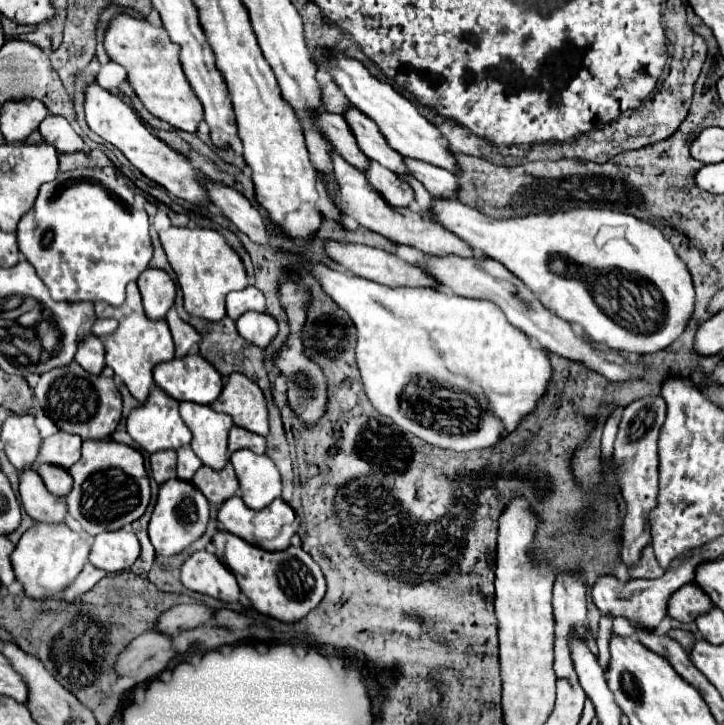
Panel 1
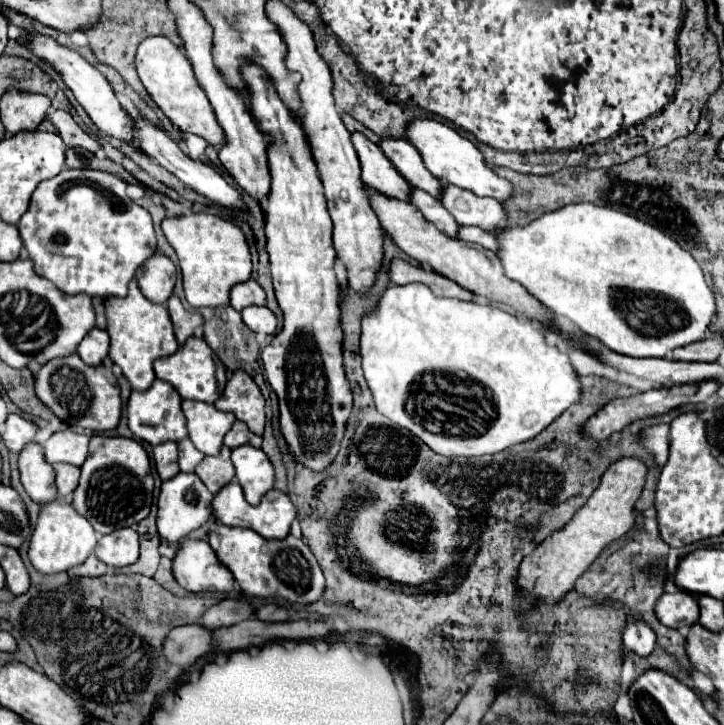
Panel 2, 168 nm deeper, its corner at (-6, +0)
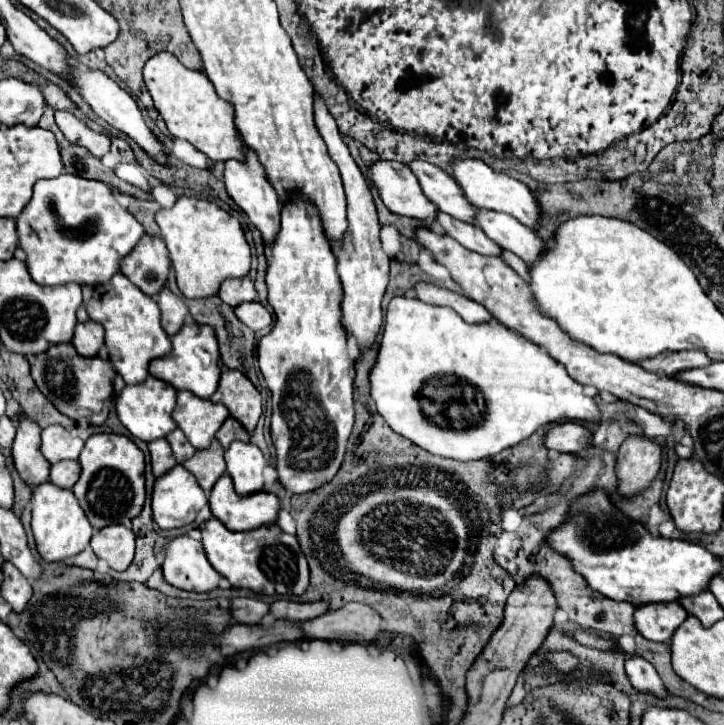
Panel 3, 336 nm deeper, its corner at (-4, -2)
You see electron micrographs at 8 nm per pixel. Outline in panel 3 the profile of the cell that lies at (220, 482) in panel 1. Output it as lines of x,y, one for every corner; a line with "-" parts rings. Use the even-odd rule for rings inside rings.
214,439
210,443
210,449
200,449
190,457
190,461
182,463
198,481
198,485
208,493
212,485
226,473
226,463
224,463
224,449
222,445

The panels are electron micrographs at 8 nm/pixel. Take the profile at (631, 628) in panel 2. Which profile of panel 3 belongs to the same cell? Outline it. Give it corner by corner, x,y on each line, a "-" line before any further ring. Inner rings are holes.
638,655
626,657
626,675
636,691
646,693
646,695
654,695
660,699
668,697
668,691
662,685
656,669
646,659
642,659

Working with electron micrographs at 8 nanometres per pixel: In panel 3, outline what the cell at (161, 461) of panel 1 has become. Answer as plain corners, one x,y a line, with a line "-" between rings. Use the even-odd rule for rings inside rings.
166,439
150,441
148,449
150,449
150,461
152,461
154,477
160,477
162,473
170,471
176,465
176,457
174,457
174,453
172,453
172,449
170,449

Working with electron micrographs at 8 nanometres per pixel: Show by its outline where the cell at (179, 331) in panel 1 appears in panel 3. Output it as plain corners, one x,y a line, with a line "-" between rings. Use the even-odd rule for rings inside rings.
164,287
158,293
158,307
162,313
162,329
168,335
176,335
180,331
180,327
184,325
184,319
188,315
186,303
180,297
176,297
168,287

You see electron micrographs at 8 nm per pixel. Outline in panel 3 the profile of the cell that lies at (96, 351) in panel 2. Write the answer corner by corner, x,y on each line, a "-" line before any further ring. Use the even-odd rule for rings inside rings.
88,319
86,323
78,323
72,345
76,347
78,355
82,357
96,357
100,347
104,345
104,329
100,323

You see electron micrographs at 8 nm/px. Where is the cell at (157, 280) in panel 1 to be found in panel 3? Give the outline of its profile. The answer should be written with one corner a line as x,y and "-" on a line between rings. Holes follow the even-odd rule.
144,233
142,235
142,241
138,241
138,245
134,247
134,253
128,253
124,259
122,259
122,267
120,271
134,283
142,289
142,293
150,295
150,297
156,297
158,291
164,287
166,283
166,277
170,273
170,259
168,259
168,249
164,245
164,241
156,235
148,235

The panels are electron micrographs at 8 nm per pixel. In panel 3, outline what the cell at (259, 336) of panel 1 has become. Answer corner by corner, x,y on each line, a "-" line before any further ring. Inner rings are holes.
252,301
252,303
240,303
236,309
236,317
248,325
250,329
254,331
260,331
260,329
266,329
270,323
272,323
272,315
270,311
258,303
258,301

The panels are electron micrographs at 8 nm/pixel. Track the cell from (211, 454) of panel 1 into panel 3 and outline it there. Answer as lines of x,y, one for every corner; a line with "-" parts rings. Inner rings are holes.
178,391
178,401
172,411
172,419
196,449
206,449
212,443
228,415
222,403
200,399
190,391

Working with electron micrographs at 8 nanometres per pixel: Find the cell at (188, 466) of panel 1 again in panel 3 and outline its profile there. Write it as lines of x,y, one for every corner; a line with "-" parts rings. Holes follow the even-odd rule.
174,429
166,439
168,439
178,463
182,463
184,459
190,459
196,453
196,449
190,445
190,441
186,439
186,435
180,429

